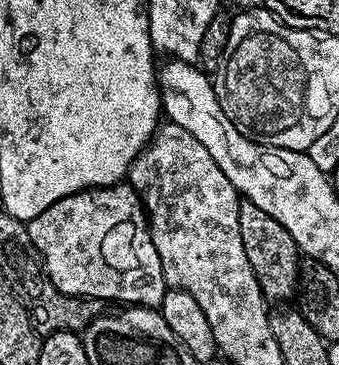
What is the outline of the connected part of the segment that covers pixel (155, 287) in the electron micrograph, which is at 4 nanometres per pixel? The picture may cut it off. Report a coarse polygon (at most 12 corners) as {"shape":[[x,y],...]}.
{"shape":[[91,187],[28,220],[64,295],[160,308],[140,194]]}

